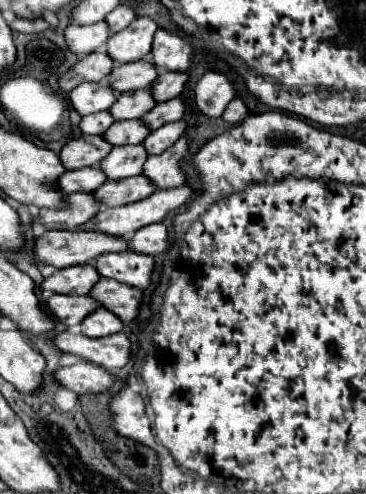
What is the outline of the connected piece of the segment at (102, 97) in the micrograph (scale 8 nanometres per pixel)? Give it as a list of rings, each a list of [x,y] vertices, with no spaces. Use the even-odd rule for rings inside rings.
[[[102,81],[100,83],[80,83],[70,91],[72,107],[84,117],[98,111],[106,111],[116,95]]]

